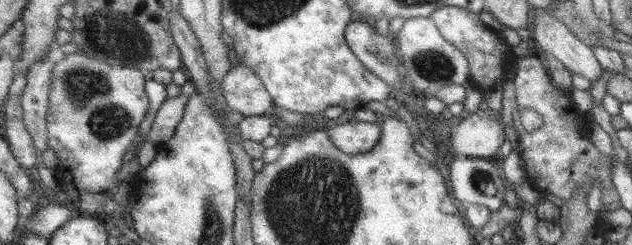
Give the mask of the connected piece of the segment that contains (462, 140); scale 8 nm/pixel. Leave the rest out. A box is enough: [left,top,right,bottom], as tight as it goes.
[450,108,505,159]

